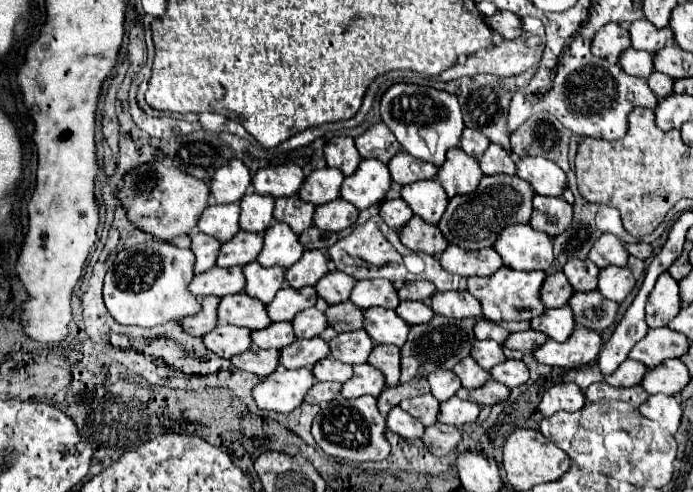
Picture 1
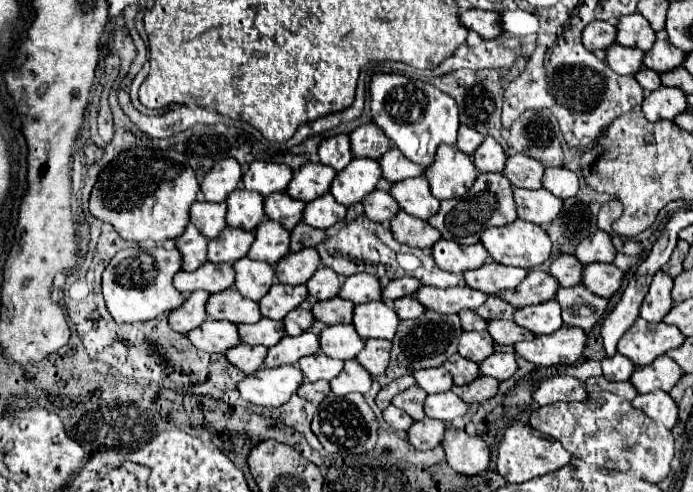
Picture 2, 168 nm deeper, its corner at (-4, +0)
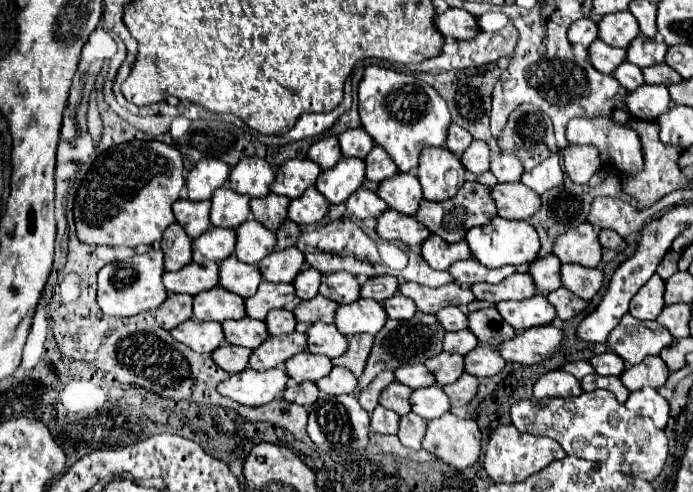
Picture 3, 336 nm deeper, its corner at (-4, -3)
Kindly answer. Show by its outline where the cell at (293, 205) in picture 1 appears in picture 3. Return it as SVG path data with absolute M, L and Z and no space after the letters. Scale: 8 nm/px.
M268 194L266 198L252 198L250 202L254 218L272 232L276 232L280 224L288 218L288 204L290 204L288 198L276 194Z

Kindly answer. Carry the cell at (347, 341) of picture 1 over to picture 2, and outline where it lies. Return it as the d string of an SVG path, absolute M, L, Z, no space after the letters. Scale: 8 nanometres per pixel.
M330 325L320 333L320 351L334 359L354 359L364 347L364 339L352 325Z

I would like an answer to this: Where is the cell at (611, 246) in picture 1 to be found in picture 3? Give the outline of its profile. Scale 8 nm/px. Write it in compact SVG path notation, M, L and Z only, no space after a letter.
M580 224L574 230L558 236L554 242L554 254L560 262L576 262L588 268L596 268L602 260L602 244L592 224Z

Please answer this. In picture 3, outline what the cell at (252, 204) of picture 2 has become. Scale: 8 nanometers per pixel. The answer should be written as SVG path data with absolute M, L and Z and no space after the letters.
M218 188L212 196L210 222L220 228L238 228L250 218L250 196L240 196L230 188Z

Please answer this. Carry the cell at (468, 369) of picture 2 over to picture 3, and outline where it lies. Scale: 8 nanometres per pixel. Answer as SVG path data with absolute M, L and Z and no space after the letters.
M442 352L442 354L426 360L426 366L436 376L436 384L446 386L464 374L464 356Z

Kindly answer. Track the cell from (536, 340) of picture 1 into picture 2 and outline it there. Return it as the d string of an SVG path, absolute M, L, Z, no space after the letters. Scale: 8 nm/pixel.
M490 319L488 333L498 345L514 345L516 341L532 339L532 333L528 329L522 329L514 321L506 321L506 319Z

